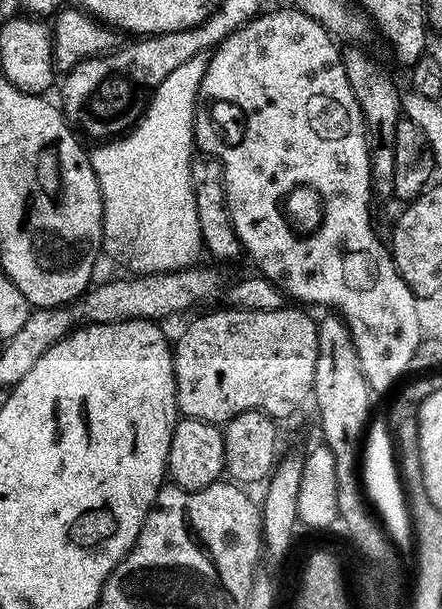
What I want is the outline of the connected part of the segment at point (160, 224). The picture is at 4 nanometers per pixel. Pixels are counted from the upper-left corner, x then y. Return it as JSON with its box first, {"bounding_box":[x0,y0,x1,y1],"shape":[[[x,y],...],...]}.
{"bounding_box":[89,69,204,273],"shape":[[[172,69],[172,73],[168,73],[168,77],[164,77],[164,81],[160,81],[157,87],[157,93],[150,96],[148,106],[141,112],[140,121],[135,123],[129,131],[125,132],[121,137],[115,137],[109,141],[102,141],[97,144],[95,151],[89,152],[90,164],[98,178],[100,185],[100,193],[102,194],[102,237],[100,240],[101,246],[110,255],[119,255],[124,262],[130,267],[135,267],[135,272],[151,273],[151,272],[172,272],[184,270],[188,267],[195,266],[199,262],[198,254],[203,254],[204,248],[202,245],[202,234],[200,233],[200,220],[196,217],[196,197],[192,197],[192,177],[190,176],[190,160],[195,158],[196,148],[193,138],[186,137],[186,140],[181,143],[182,131],[178,127],[173,127],[174,118],[178,115],[178,110],[181,109],[182,103],[187,103],[190,109],[198,106],[198,85],[195,76],[186,75],[187,72],[183,69]]]}

